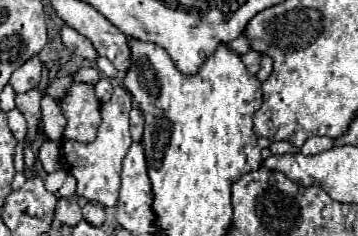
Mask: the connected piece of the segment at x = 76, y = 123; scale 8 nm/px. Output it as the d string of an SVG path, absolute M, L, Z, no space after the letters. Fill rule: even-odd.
M73 81L67 95L59 101L59 107L67 117L63 141L91 143L101 123L101 103L95 95L95 87L91 83Z

